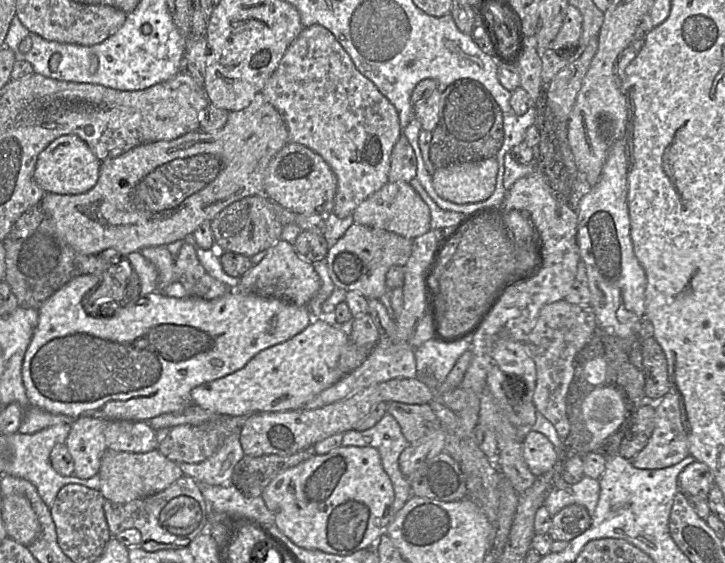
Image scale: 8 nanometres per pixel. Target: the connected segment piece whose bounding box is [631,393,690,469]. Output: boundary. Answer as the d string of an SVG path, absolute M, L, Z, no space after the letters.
M668 393L652 406L655 409L655 428L645 447L631 459L633 466L638 469L667 468L690 455L676 394Z

